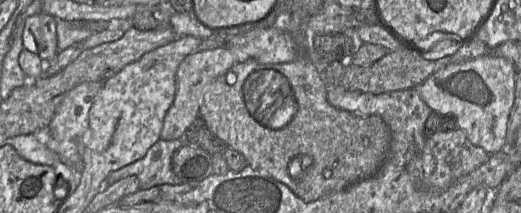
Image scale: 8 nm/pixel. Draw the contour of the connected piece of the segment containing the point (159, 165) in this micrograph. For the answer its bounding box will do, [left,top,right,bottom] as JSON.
[105,136,184,189]

